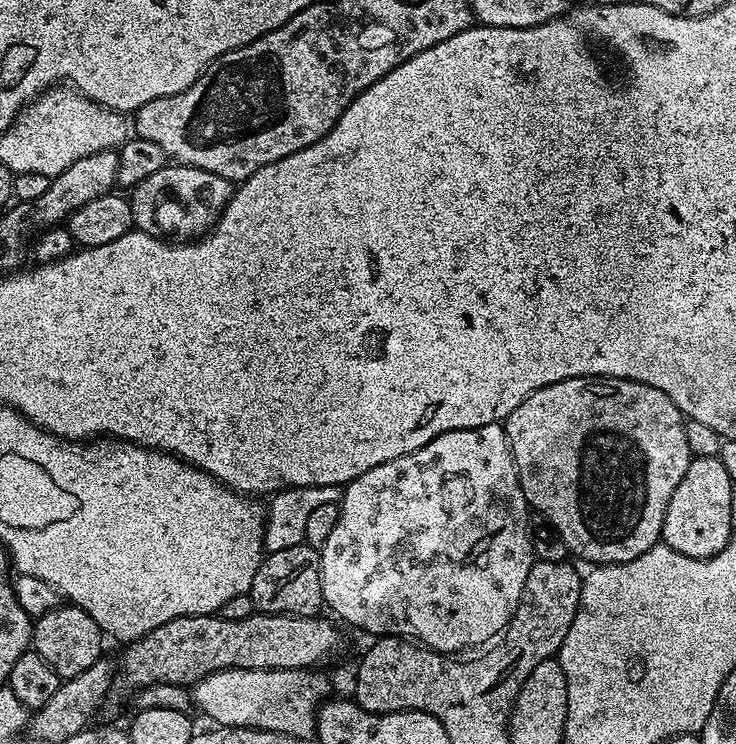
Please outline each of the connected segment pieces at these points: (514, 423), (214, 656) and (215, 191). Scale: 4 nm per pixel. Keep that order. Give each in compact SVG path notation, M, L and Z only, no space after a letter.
M579 376L554 382L550 386L542 386L542 390L534 390L534 394L530 394L530 398L522 402L522 406L518 406L510 413L507 420L503 421L503 425L504 433L508 435L512 447L518 478L524 497L528 500L529 509L533 513L541 512L548 519L545 521L564 539L573 557L581 556L582 559L589 560L589 565L599 566L630 562L630 558L638 558L638 554L646 554L646 550L661 543L666 506L670 506L670 498L674 490L678 490L678 482L682 482L686 466L690 466L690 462L694 459L690 446L686 446L685 419L684 413L678 410L678 406L674 406L674 402L670 402L670 398L654 386L613 376Z
M219 614L210 616L183 616L182 618L174 618L170 622L166 622L166 626L158 626L158 630L150 630L150 634L146 634L142 638L131 641L127 645L128 648L121 658L120 664L124 667L124 680L132 687L132 690L139 690L150 686L151 684L182 684L185 686L195 685L197 680L204 676L209 676L212 672L220 672L223 668L306 668L309 670L319 669L320 664L328 664L340 652L344 640L340 637L340 632L328 620L323 620L323 615L315 616L270 616L267 614L254 614L250 618L242 618L238 622L230 622L226 618L222 618Z
M185 164L165 166L162 170L158 170L158 174L150 174L150 178L146 178L131 189L132 222L139 231L148 232L151 236L158 236L162 240L191 242L215 228L233 191L233 181L222 178L218 174L210 174L210 170L187 168Z

